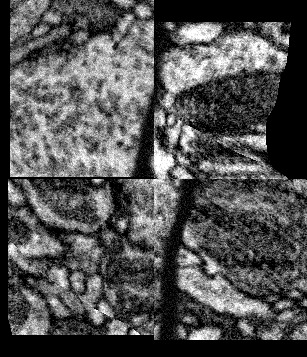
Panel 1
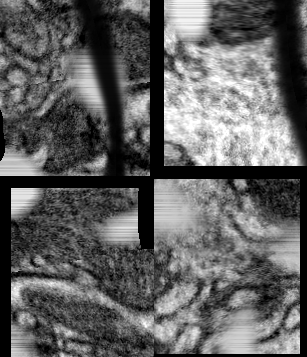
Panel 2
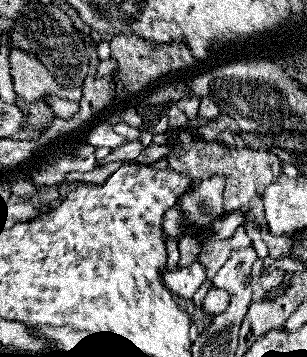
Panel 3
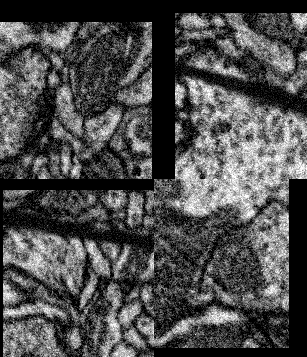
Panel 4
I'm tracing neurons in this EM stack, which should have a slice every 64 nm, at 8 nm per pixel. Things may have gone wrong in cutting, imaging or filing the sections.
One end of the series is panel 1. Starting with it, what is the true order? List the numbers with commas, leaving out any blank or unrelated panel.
1, 4, 3, 2

